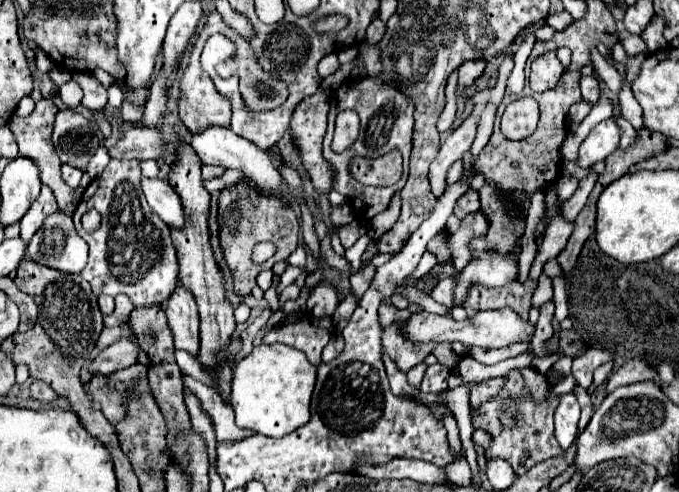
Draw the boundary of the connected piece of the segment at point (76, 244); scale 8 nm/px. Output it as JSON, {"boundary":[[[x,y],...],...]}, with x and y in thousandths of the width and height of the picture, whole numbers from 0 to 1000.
{"boundary":[[[78,433],[49,478],[40,522],[93,555],[119,555],[128,539],[128,494],[113,478],[102,437]]]}

